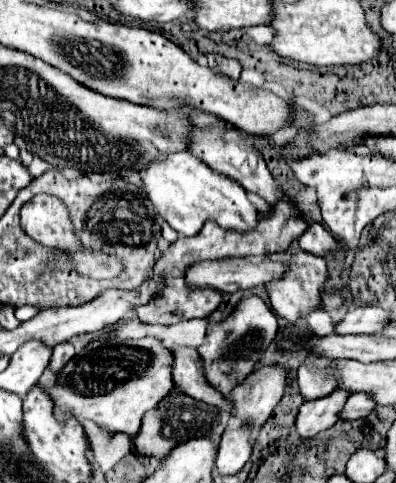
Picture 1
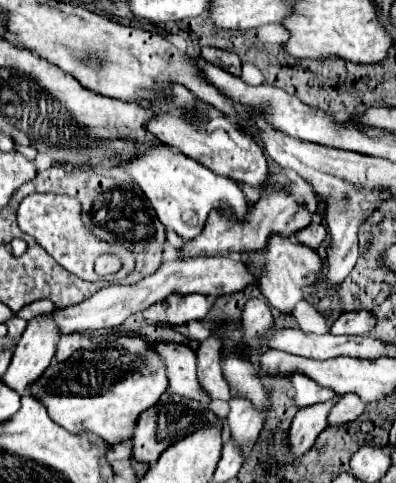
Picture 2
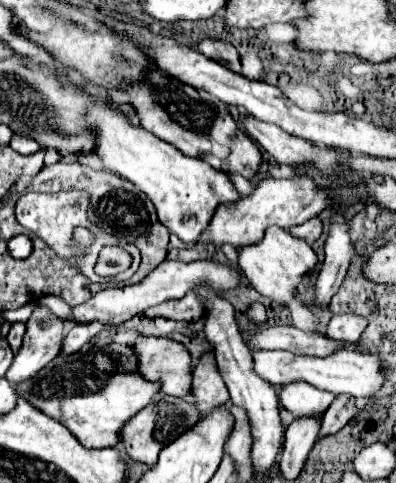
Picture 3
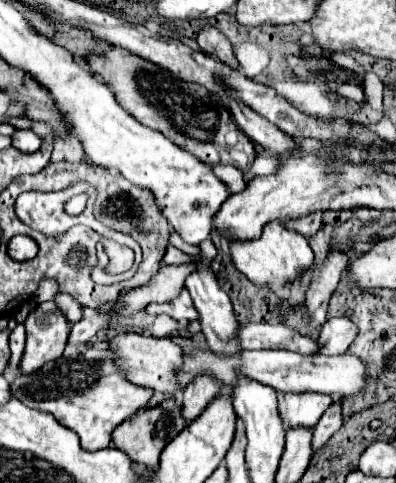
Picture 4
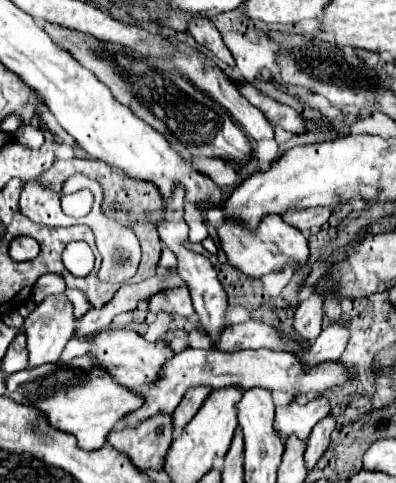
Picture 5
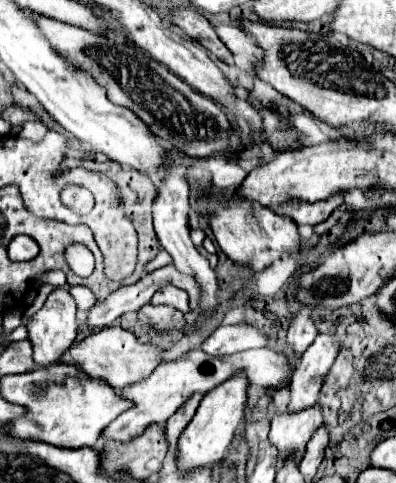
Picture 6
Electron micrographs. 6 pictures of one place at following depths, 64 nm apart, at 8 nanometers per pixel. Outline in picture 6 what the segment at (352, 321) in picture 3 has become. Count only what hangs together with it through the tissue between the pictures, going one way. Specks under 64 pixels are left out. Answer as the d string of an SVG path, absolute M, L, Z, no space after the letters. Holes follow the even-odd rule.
M318 334L316 340L302 354L300 364L296 366L290 380L290 404L288 412L296 414L316 406L318 394L324 382L324 376L330 372L330 366L340 350L340 344L334 336Z

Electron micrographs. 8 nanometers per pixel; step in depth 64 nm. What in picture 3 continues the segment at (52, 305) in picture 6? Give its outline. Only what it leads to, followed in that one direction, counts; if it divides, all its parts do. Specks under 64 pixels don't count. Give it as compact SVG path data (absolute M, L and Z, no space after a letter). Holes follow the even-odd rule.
M36 306L26 322L22 348L6 372L10 384L16 386L20 380L28 380L28 376L34 376L54 360L62 350L64 336L64 320L54 316L46 306Z

